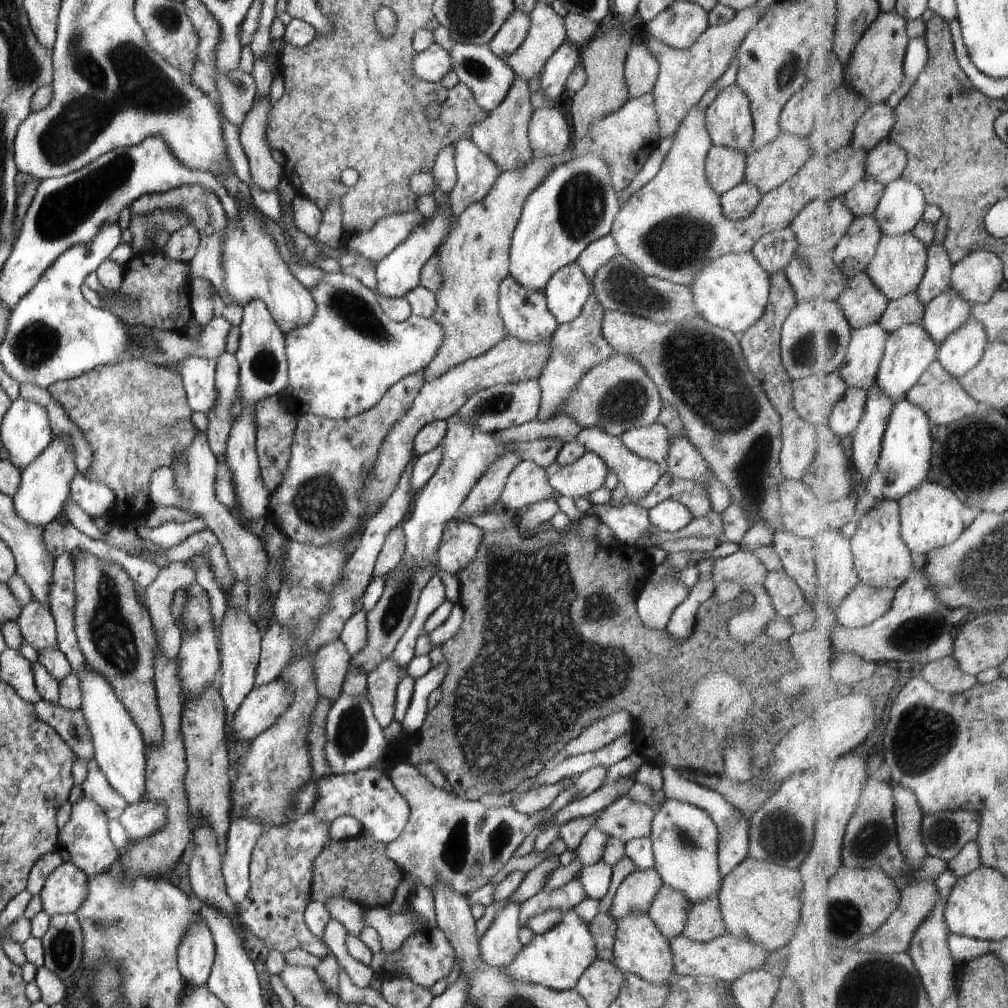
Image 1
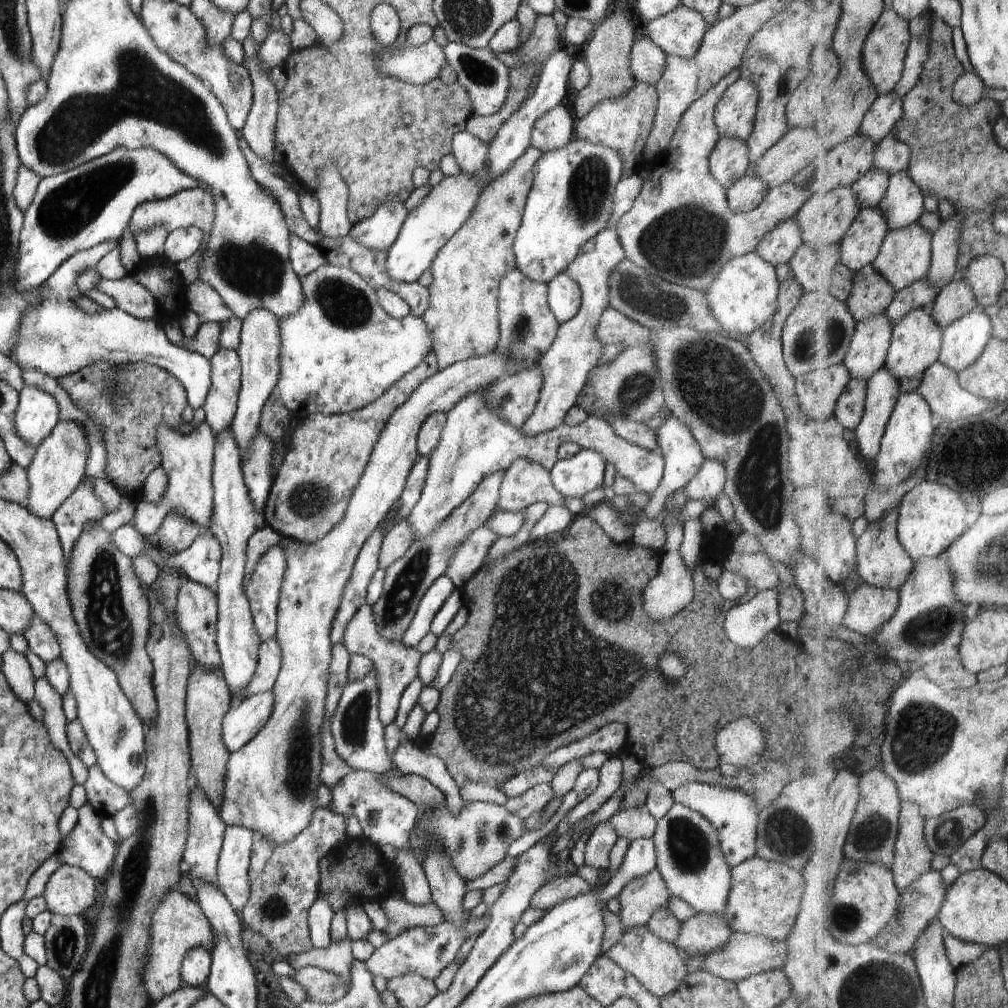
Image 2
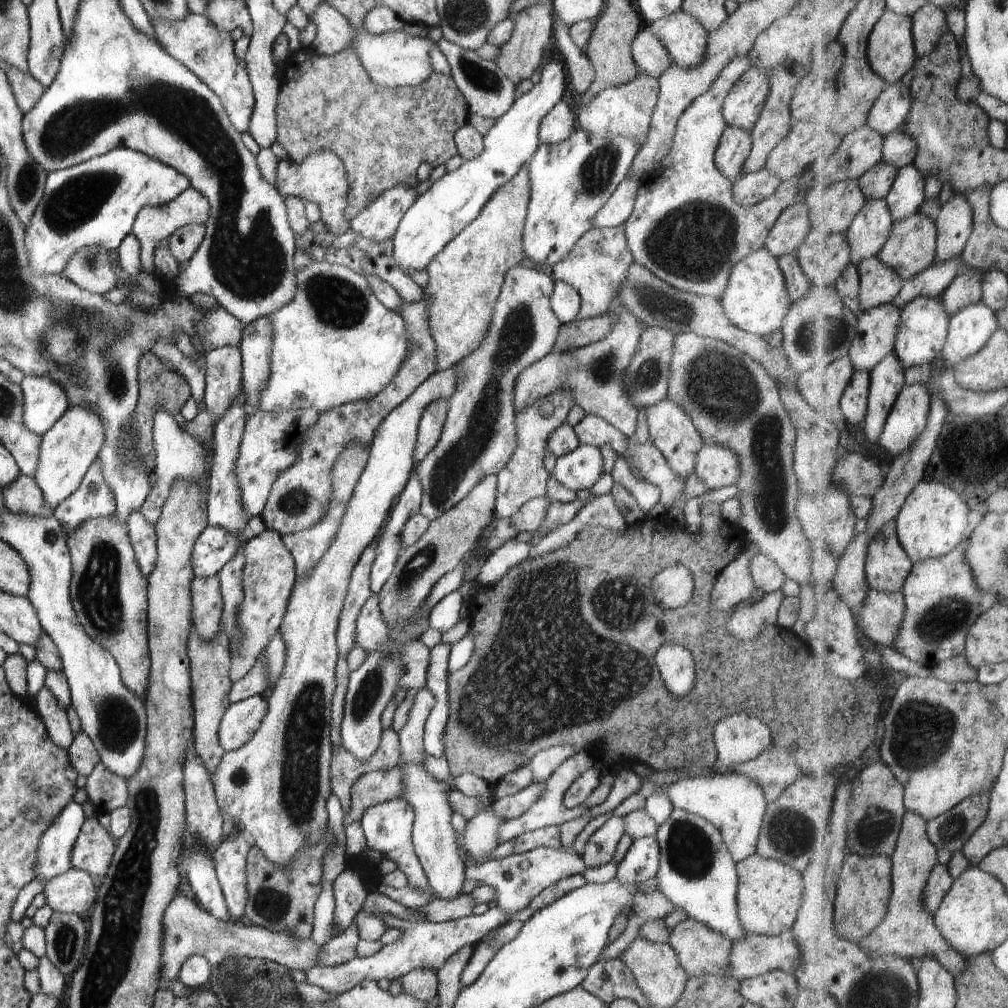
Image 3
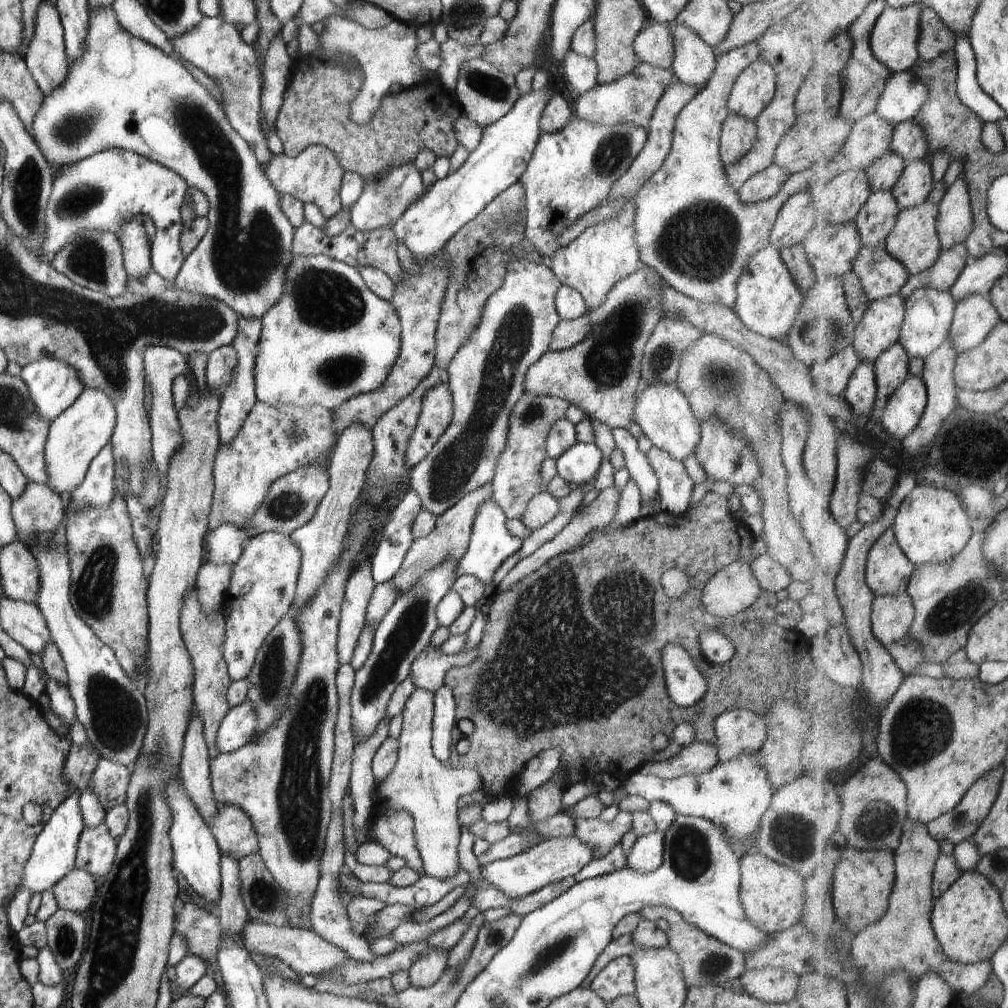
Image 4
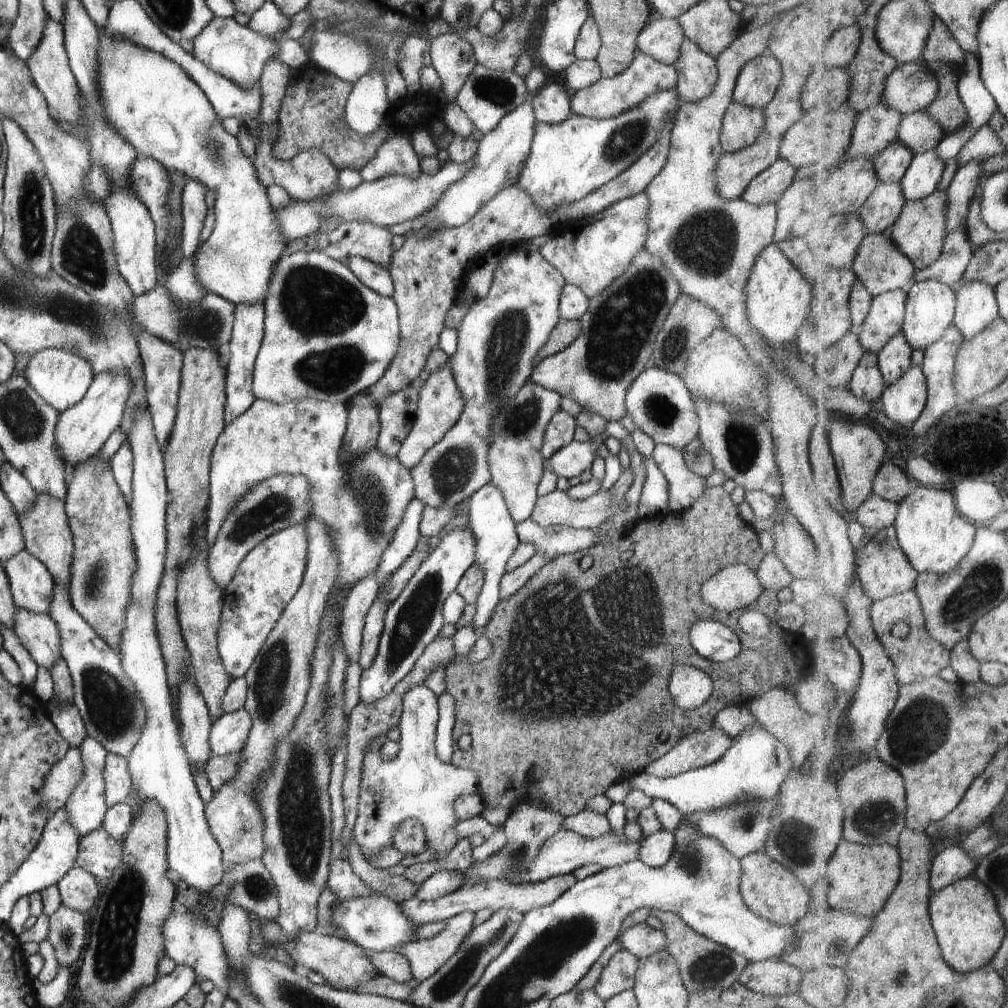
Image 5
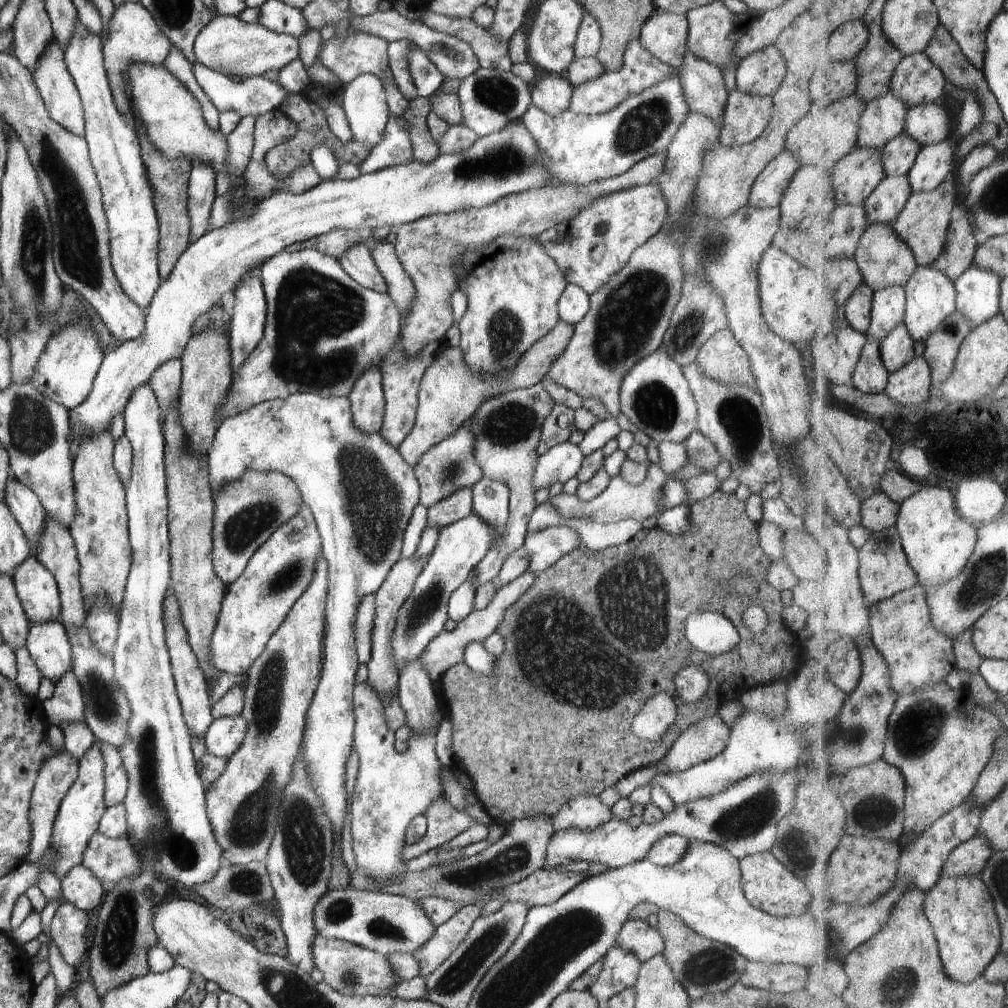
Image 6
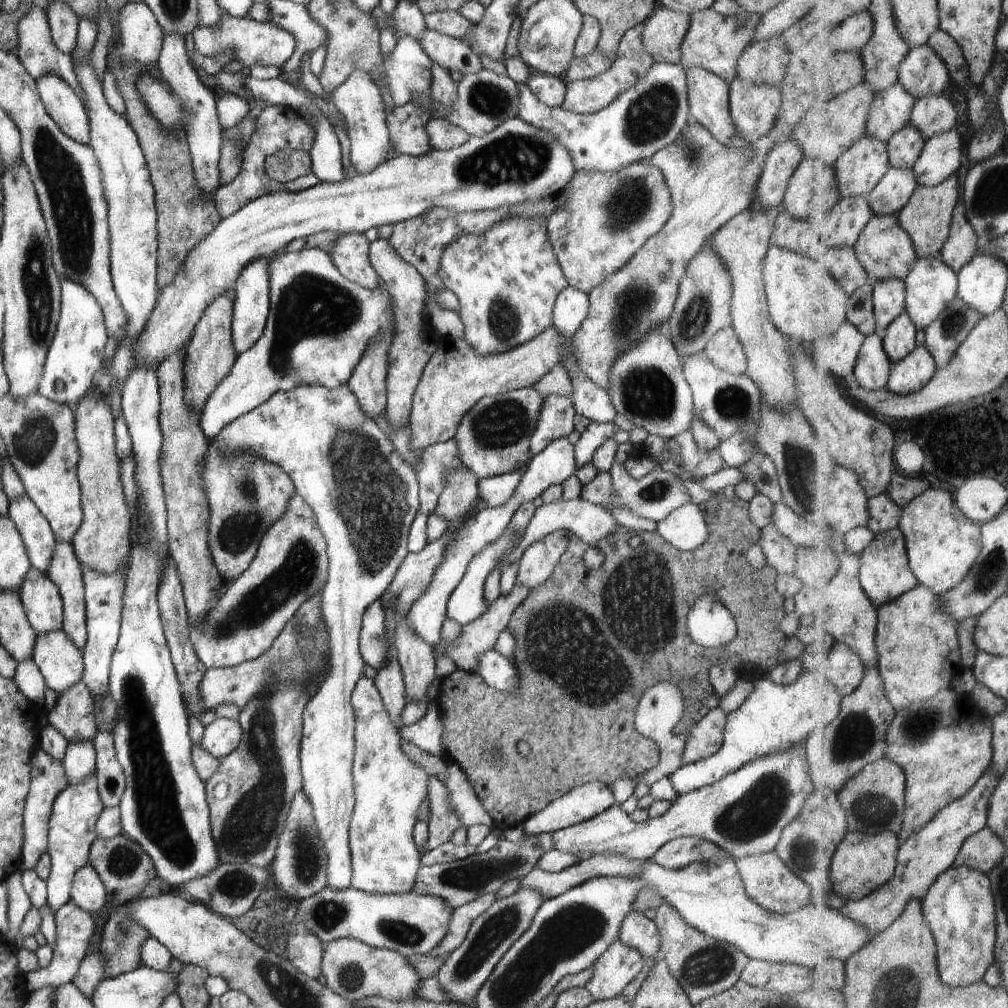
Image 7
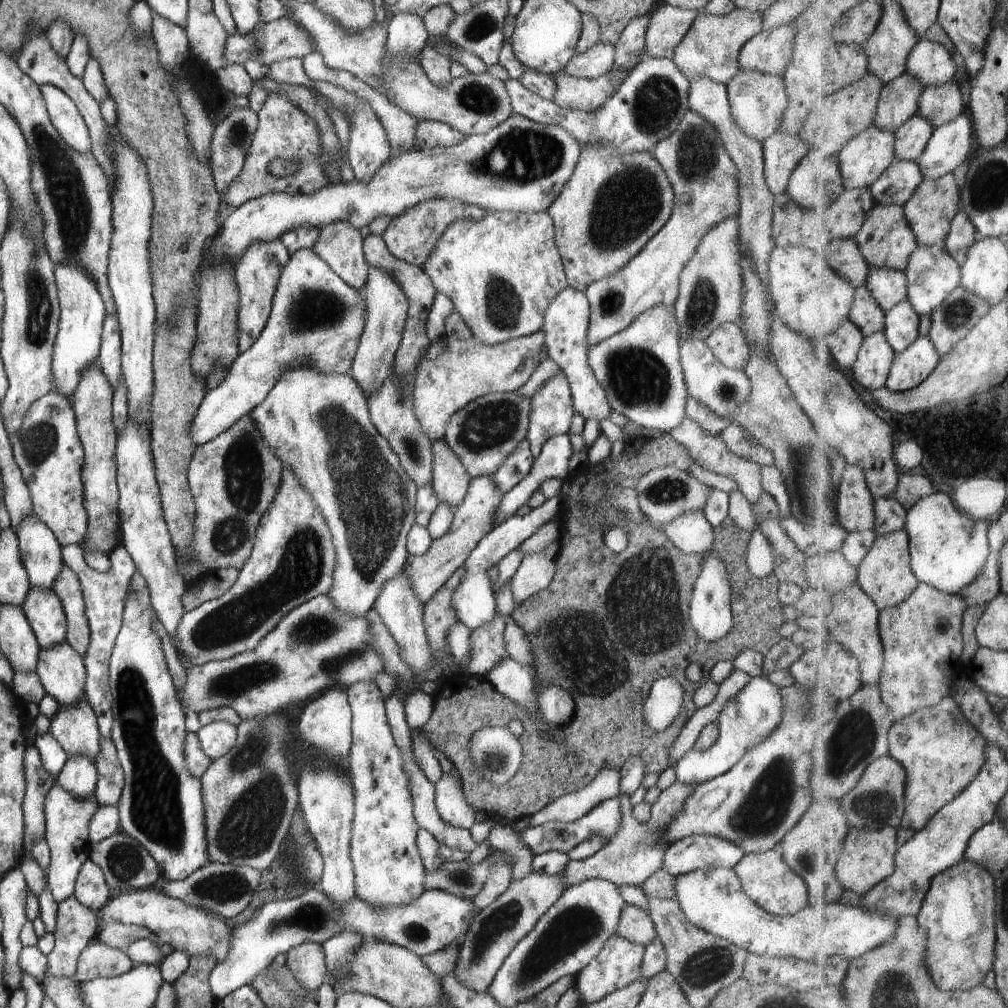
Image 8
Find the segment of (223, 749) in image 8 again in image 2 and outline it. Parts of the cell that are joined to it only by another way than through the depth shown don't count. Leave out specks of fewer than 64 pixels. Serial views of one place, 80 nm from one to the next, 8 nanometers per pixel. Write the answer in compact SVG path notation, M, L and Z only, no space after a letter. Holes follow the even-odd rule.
M272 691L258 693L233 704L222 721L222 738L230 753L240 750L272 716Z

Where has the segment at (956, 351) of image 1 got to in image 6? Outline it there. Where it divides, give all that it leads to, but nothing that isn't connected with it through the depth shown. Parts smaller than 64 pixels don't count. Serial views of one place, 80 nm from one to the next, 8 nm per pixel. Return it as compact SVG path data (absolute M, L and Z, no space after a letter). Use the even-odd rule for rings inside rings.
M974 266L957 280L957 308L969 318L973 330L1001 313L1003 280Z

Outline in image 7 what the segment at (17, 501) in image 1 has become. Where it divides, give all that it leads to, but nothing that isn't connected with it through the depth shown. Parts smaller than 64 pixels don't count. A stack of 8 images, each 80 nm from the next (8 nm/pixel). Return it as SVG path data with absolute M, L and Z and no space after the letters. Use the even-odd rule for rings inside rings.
M518 116L503 122L487 135L470 137L462 146L449 151L432 149L421 157L398 155L363 175L344 178L335 183L319 181L316 186L299 193L278 191L254 199L227 219L222 219L208 236L190 249L185 261L177 268L174 280L158 291L156 304L145 322L145 329L137 334L133 345L130 345L131 338L121 340L109 367L106 370L101 369L97 374L94 386L102 397L110 400L111 405L116 405L121 392L113 394L114 386L121 390L127 376L135 367L148 366L156 372L162 361L185 349L207 305L228 288L235 286L240 271L254 259L270 257L282 251L292 240L322 231L364 233L369 228L378 228L382 224L396 225L398 221L410 220L434 207L450 208L458 212L494 210L499 206L513 207L524 201L537 201L545 196L560 194L574 175L575 166L569 152L552 138L548 130L538 130Z

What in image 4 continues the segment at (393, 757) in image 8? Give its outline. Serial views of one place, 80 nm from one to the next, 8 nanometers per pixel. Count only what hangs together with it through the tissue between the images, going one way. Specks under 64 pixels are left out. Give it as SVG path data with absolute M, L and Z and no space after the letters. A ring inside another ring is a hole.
M417 688L401 712L403 722L397 763L394 770L374 786L370 816L375 820L388 809L408 811L415 820L415 845L423 862L424 873L439 881L445 881L454 878L461 869L457 849L461 837L458 823L460 798L483 789L484 786L481 776L475 770L443 765L434 756L431 747L433 714L434 693Z

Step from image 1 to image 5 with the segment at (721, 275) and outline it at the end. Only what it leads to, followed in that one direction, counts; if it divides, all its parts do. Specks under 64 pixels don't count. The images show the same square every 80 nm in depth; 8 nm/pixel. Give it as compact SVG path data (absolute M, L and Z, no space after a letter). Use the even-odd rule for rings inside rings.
M774 242L768 245L752 265L745 288L747 319L774 347L790 347L797 330L805 324L812 300L812 285L805 276L780 252Z

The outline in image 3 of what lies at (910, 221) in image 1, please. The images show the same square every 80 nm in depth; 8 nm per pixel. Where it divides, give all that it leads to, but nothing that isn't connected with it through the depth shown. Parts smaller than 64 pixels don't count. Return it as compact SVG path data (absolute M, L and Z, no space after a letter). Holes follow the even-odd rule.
M915 164L899 170L898 178L886 198L896 222L920 214L920 208L928 198L927 180Z

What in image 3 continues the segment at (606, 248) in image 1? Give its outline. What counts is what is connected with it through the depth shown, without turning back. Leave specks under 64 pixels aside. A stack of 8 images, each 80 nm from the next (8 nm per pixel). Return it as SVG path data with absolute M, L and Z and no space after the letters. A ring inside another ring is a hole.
M622 225L616 228L592 227L579 238L567 257L552 267L551 276L576 289L581 298L581 307L575 320L583 321L602 316L609 310L620 283L632 264L633 256ZM562 387L513 417L517 430L517 447L496 477L497 493L493 514L496 519L507 519L516 514L529 500L548 498L547 486L552 476L544 469L544 449L548 437L558 427L569 422L568 416L574 406L576 404L572 391Z

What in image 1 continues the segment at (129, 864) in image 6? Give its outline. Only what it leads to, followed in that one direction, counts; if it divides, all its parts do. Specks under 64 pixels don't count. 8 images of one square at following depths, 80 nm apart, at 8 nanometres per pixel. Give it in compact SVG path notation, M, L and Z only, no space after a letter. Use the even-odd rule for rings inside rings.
M82 795L71 805L71 815L68 822L59 830L56 852L64 863L75 864L89 877L95 874L114 869L118 863L120 852L114 846L109 835L109 818L100 806L89 796Z

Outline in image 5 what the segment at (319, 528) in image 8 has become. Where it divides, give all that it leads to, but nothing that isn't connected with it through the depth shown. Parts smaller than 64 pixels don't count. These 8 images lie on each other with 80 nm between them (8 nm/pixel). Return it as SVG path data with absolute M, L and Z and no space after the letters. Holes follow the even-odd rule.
M307 520L299 525L292 525L260 541L243 558L228 588L225 588L222 592L223 607L221 610L221 625L217 632L217 649L224 668L232 679L243 678L248 672L250 665L254 662L254 658L264 644L265 638L271 633L274 625L281 617L282 610L295 597L301 585L307 561L306 523Z

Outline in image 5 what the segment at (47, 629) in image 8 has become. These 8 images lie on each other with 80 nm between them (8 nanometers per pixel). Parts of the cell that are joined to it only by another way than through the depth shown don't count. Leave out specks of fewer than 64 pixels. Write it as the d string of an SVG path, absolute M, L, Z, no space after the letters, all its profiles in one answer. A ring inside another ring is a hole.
M25 548L13 557L8 557L2 566L15 606L33 613L46 614L54 582L46 566Z

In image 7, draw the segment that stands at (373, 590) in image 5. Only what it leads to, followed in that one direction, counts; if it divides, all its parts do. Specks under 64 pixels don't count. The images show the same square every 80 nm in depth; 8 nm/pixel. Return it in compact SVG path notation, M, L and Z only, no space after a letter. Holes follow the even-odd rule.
M374 601L364 611L359 651L365 666L377 669L386 661L389 647L385 645L385 616L380 601Z

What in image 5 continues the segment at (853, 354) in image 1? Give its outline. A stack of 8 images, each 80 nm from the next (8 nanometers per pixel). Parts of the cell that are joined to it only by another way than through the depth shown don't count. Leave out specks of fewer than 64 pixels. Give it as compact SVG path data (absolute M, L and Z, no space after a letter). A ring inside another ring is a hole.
M895 290L875 297L859 336L866 352L879 354L896 335L903 332L908 295L903 290Z

